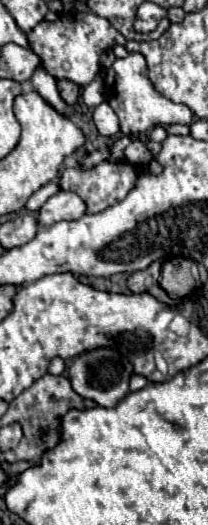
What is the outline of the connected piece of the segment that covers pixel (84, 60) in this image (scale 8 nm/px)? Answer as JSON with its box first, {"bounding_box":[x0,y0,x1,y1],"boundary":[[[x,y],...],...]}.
{"bounding_box":[30,16,126,86],"boundary":[[[70,16],[70,18],[58,18],[56,22],[40,22],[30,34],[30,46],[32,50],[40,56],[44,68],[56,78],[56,80],[70,80],[78,86],[86,86],[90,84],[98,72],[100,72],[100,54],[108,48],[112,48],[114,44],[126,44],[126,38],[112,28],[112,24],[102,18],[102,16],[96,16],[96,30],[92,30],[92,26],[88,22],[92,20],[86,20],[86,24],[82,26],[80,22],[84,22],[82,18],[88,18],[88,16]]]}

